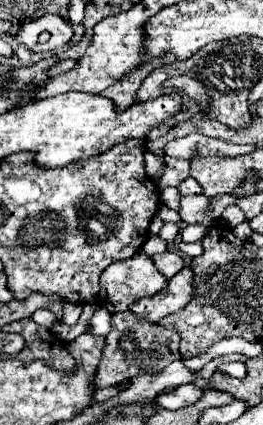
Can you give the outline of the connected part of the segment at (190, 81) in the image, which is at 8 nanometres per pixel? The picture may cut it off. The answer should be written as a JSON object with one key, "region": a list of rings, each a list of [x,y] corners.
{"region":[[[186,75],[174,76],[168,79],[163,85],[180,89],[196,103],[200,104],[203,107],[204,112],[209,111],[211,108],[210,98],[207,95],[206,87],[199,80]]]}

